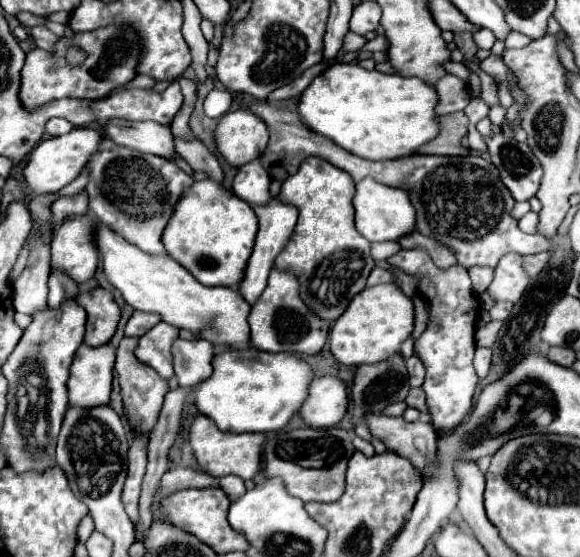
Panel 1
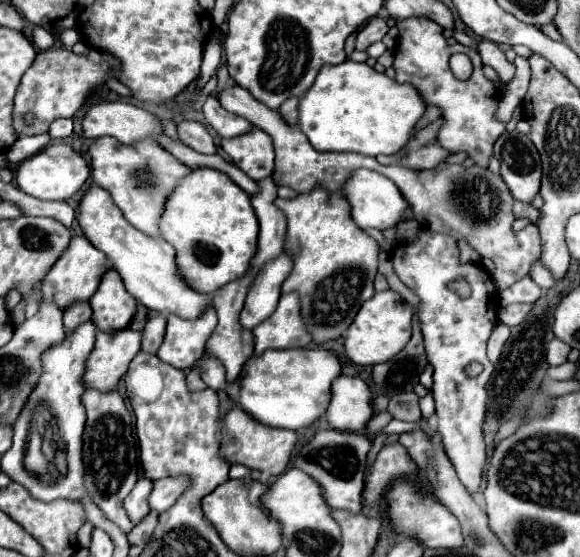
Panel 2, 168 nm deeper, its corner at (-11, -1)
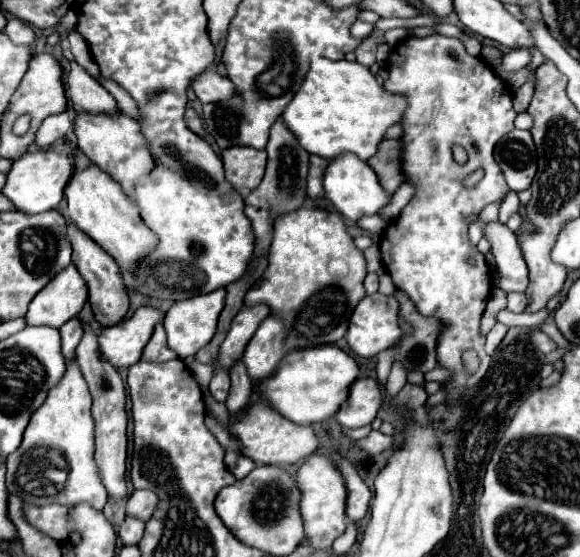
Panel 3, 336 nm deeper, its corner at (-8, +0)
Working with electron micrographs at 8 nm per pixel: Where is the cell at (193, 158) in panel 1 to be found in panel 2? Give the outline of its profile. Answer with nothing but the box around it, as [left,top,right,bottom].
[178,121,216,153]

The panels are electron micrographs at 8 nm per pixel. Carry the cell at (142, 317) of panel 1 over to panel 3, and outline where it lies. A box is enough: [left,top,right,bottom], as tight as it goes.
[143,324,175,362]

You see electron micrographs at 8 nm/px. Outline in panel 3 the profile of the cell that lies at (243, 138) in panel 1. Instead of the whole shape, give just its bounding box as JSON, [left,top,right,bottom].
[223,146,267,192]

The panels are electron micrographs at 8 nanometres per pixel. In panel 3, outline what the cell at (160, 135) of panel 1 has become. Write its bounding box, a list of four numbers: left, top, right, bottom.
[67,62,119,116]

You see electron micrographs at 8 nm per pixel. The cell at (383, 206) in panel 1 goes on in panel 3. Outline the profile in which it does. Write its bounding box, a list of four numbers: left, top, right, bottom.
[323,154,391,220]

